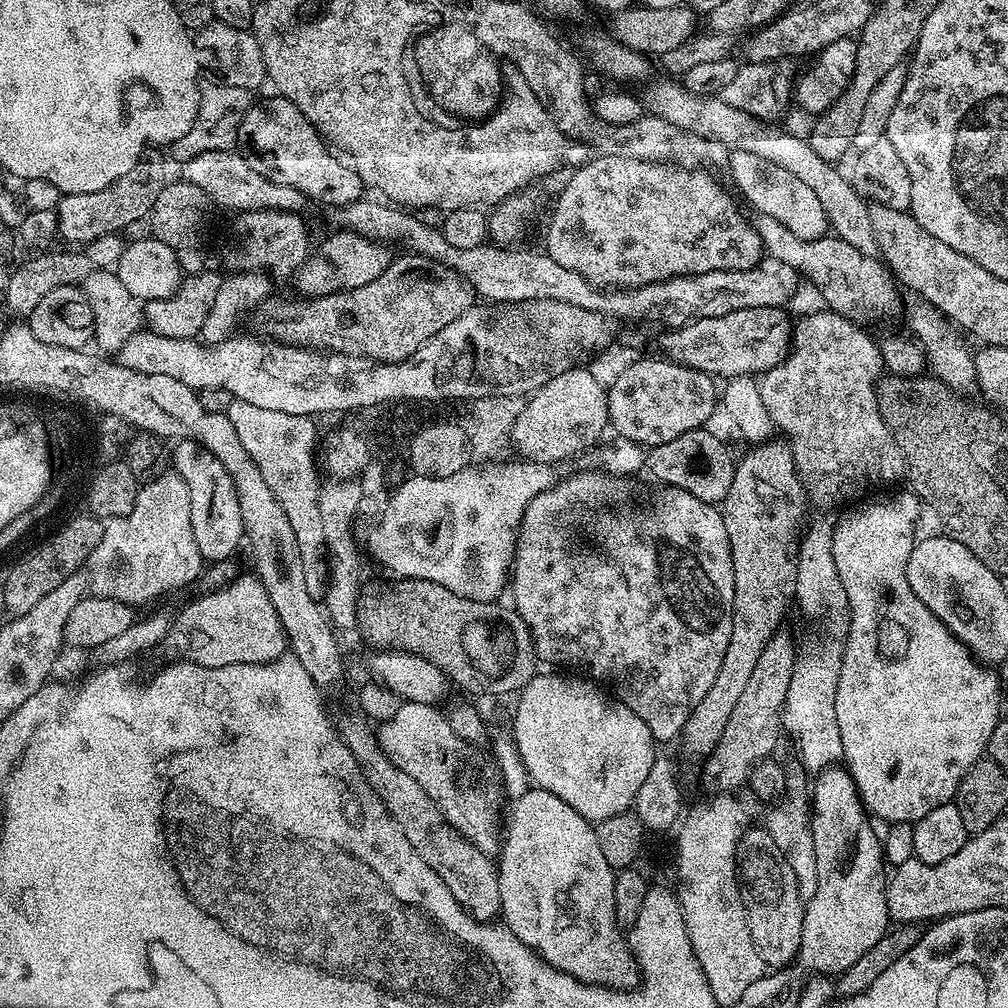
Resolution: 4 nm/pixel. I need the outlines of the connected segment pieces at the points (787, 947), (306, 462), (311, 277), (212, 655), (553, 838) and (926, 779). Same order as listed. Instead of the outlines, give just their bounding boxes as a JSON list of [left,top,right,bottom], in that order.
[[737,827,804,967],[227,400,328,603],[294,231,394,298],[180,574,289,664],[498,787,642,990],[836,536,1000,825]]

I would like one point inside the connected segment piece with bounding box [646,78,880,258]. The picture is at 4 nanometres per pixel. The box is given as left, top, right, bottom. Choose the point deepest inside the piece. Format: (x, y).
(712, 118)

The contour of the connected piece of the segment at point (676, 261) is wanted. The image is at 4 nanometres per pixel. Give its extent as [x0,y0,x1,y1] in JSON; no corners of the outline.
[546,155,765,288]

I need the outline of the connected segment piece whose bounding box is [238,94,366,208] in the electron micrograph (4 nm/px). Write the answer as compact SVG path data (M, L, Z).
M272 94L269 100L251 105L240 120L238 144L250 170L258 170L262 178L270 178L270 182L278 182L278 186L294 186L294 190L298 190L309 201L317 200L320 204L340 208L344 204L353 204L365 195L366 186L360 181L359 174L352 169L351 163L345 162L333 151L319 130L308 121L306 114L302 114L302 110L298 110L298 106L294 106L294 102L285 96Z

